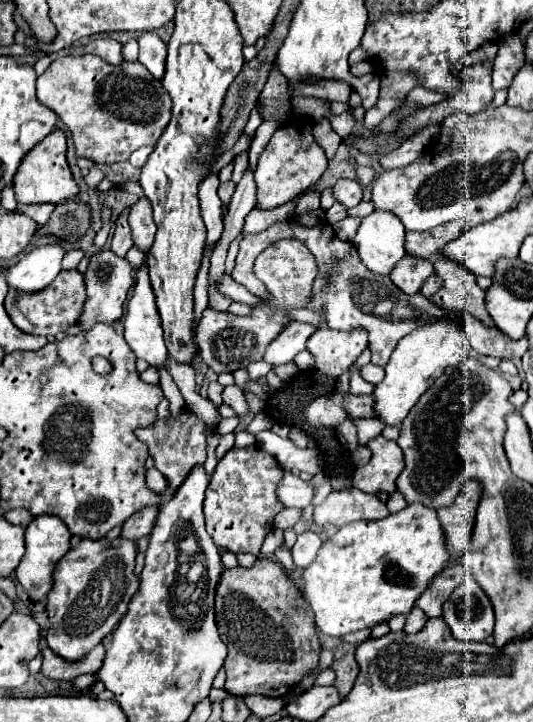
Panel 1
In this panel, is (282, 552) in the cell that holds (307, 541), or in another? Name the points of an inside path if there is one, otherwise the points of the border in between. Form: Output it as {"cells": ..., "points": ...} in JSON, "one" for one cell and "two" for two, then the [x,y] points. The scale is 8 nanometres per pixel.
{"cells":"two","points":[[290,550],[293,563],[296,567]]}

